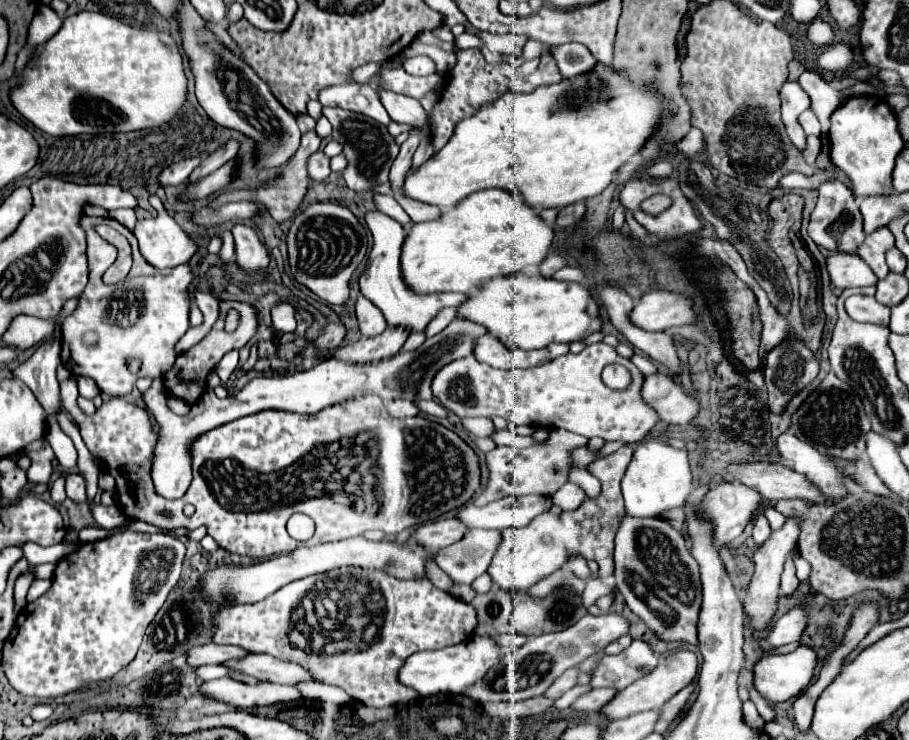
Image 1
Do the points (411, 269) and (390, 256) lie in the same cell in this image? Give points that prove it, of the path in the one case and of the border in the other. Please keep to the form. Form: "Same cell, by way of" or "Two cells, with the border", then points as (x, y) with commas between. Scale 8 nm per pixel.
Two cells, with the border (406, 233), (400, 255), (402, 279), (406, 287), (409, 287), (409, 290), (413, 291), (416, 295), (456, 292), (466, 294), (467, 296)

